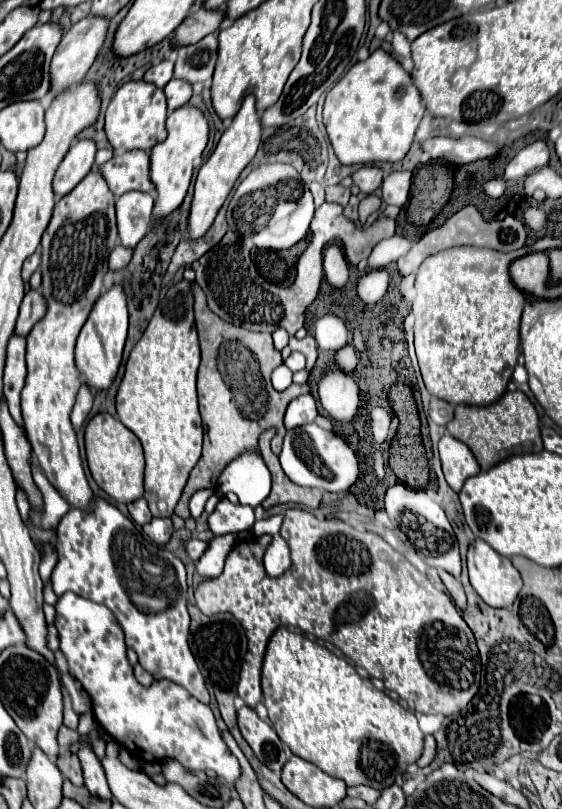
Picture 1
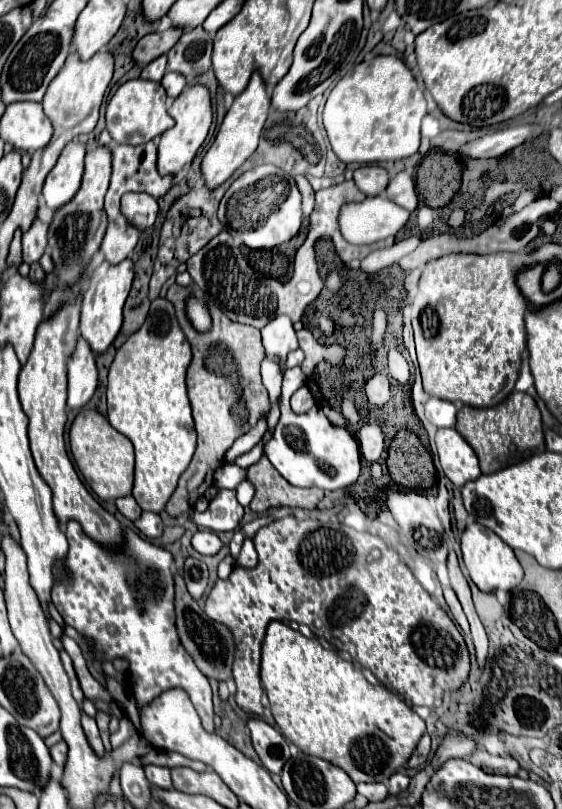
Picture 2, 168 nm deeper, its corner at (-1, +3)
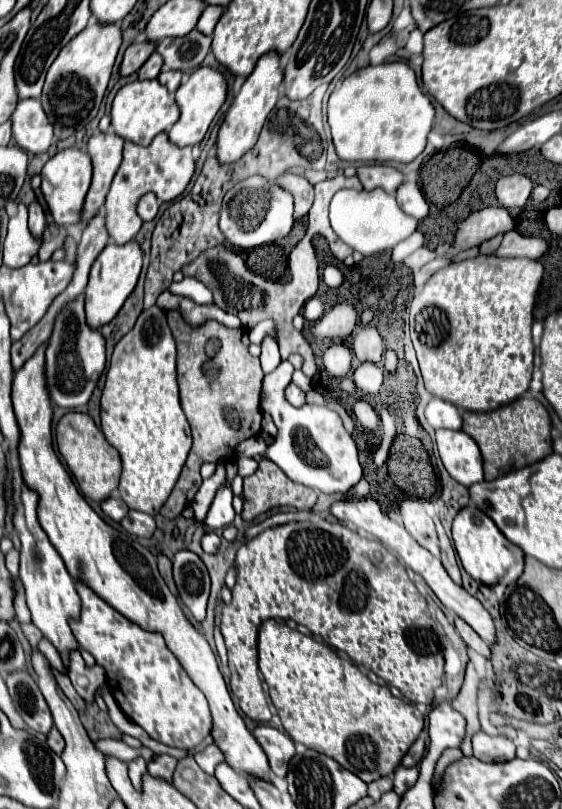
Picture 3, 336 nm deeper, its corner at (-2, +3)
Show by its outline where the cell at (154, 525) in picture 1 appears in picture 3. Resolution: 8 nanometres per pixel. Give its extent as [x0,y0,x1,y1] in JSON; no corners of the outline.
[120,511,156,537]

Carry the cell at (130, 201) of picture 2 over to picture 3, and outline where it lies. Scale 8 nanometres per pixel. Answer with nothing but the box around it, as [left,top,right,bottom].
[138,193,158,221]

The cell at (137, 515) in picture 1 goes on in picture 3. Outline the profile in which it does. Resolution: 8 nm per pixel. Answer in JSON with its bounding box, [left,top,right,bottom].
[102,495,128,521]

